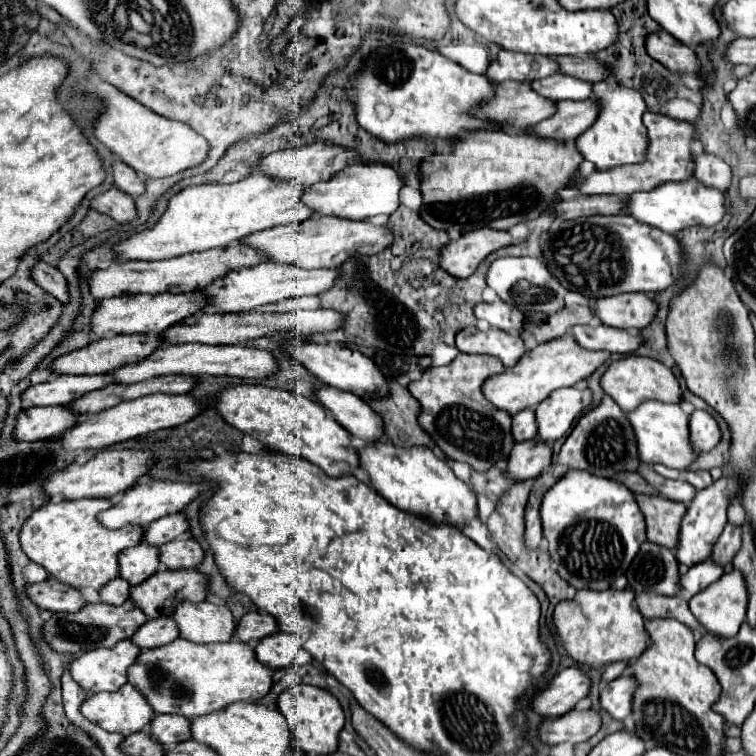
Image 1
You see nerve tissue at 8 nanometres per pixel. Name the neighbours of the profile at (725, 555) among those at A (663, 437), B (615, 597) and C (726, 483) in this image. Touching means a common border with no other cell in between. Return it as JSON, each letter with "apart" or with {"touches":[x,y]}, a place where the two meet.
{"A":"apart","B":"apart","C":{"touches":[716,540]}}

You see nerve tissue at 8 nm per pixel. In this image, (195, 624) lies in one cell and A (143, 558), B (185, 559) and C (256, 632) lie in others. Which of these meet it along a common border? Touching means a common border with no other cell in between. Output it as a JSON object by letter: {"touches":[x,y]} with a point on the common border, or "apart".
{"A":"apart","B":"apart","C":{"touches":[234,630]}}

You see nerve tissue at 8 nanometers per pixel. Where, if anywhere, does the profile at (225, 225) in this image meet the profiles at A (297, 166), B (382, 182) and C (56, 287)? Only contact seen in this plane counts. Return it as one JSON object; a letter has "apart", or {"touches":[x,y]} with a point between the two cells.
{"A":{"touches":[284,181]},"B":{"touches":[304,203]},"C":"apart"}

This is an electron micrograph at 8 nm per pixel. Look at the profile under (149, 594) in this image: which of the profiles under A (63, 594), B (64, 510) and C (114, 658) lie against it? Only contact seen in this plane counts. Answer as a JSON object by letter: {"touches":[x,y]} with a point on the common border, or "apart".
{"A":"apart","B":"apart","C":"apart"}

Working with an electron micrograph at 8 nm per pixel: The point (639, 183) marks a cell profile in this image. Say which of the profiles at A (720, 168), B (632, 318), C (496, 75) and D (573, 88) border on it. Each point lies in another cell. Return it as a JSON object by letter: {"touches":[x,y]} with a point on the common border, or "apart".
{"A":{"touches":[693,164]},"B":"apart","C":"apart","D":"apart"}

